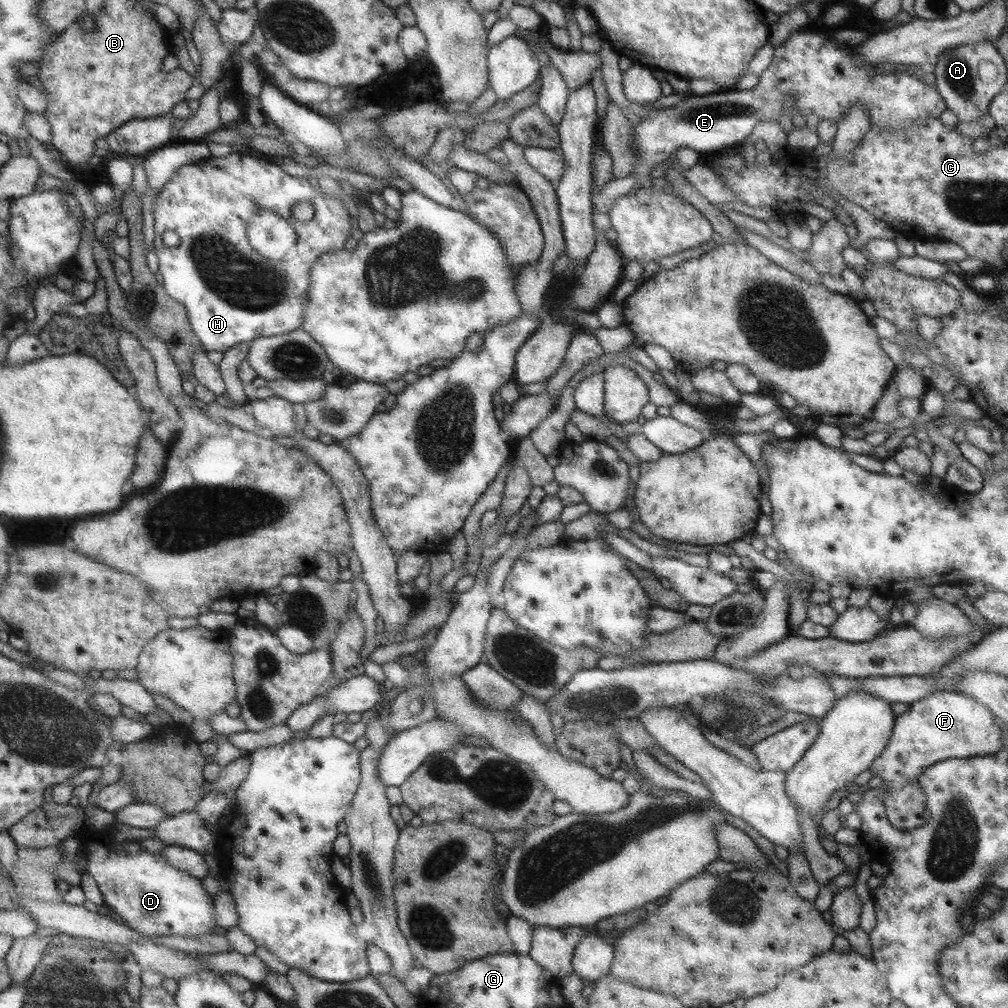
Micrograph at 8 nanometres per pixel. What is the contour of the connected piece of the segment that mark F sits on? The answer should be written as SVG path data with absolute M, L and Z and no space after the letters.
M950 691L933 692L928 696L921 698L919 701L911 703L909 709L896 716L894 728L886 748L884 748L882 754L879 754L876 757L876 760L871 764L871 768L869 768L876 773L874 776L878 775L884 778L885 783L880 788L881 790L884 790L883 808L886 810L887 820L890 824L892 824L892 826L894 826L894 828L897 830L910 830L918 826L924 826L928 823L928 817L925 812L925 794L920 790L918 784L918 777L922 774L922 772L924 772L924 769L948 758L974 758L975 756L982 756L983 754L995 754L999 750L1005 748L1005 738L1003 732L1001 731L1002 724L998 719L995 719L995 717L995 714L985 704L978 702L974 697Z

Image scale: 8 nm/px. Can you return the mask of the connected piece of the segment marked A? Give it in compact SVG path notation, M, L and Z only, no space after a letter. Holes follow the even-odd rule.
M975 42L975 44L964 44L945 50L939 56L933 73L936 77L935 86L945 100L946 108L957 114L959 122L972 122L988 114L994 96L1007 88L1006 63L992 42ZM983 61L992 62L999 70L997 80L993 83L986 83L980 79L978 66Z

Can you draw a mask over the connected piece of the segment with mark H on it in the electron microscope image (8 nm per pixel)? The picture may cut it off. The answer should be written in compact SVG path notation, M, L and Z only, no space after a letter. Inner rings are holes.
M232 152L226 157L213 157L210 156L200 162L190 163L182 166L182 168L176 171L176 174L167 182L160 193L156 195L156 200L153 204L154 216L155 216L155 247L159 260L159 272L162 273L164 283L162 287L164 292L168 293L175 301L183 304L186 307L187 313L189 314L190 325L192 326L196 337L204 346L204 351L219 351L223 354L226 353L231 346L238 345L242 342L252 342L255 339L261 337L270 336L281 336L282 334L289 334L290 332L297 330L302 325L304 313L309 301L309 286L310 286L310 275L314 263L323 255L329 252L338 252L345 248L346 241L351 236L352 216L348 213L346 206L340 199L328 195L322 192L320 189L317 190L306 177L292 176L288 174L281 166L278 166L272 161L268 161L265 158L257 158L251 155L245 155L242 153ZM309 202L315 208L313 219L306 224L302 222L296 222L293 218L290 218L290 208L295 204ZM264 212L270 212L270 214L277 214L282 218L288 220L292 225L294 232L296 233L297 239L296 244L288 250L281 258L277 261L271 261L267 259L263 254L260 254L251 244L248 238L248 225L251 218L254 218L256 214L264 214ZM164 232L176 232L180 236L180 244L175 247L168 247L162 242L162 235Z

